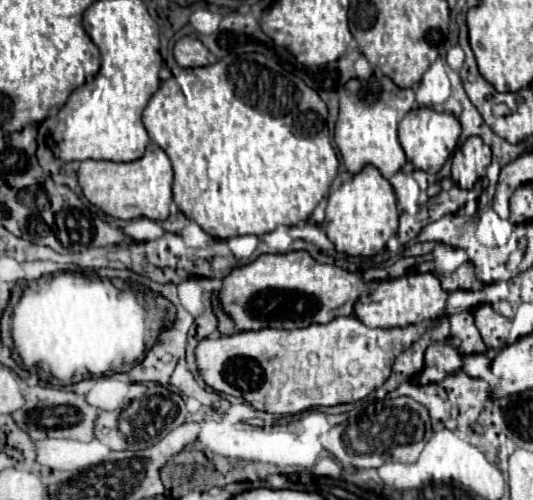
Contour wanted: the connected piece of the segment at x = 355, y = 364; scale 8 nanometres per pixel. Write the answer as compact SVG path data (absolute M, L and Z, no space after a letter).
M337 317L325 325L309 325L305 329L261 329L261 331L243 331L231 337L219 335L205 339L197 345L195 357L201 371L201 377L209 387L225 395L241 397L251 403L255 409L267 413L301 413L321 405L341 405L355 403L379 389L391 375L393 361L411 347L425 331L429 323L417 323L407 327L367 327L357 317Z

